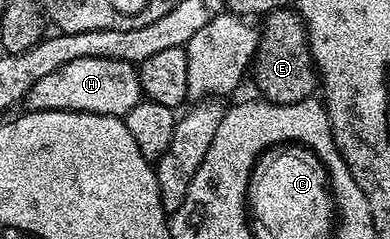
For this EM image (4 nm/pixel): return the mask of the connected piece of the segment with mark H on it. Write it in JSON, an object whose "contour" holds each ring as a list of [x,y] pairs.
{"contour":[[[76,58],[63,68],[43,76],[25,94],[24,105],[29,110],[70,110],[80,114],[106,114],[124,118],[135,104],[143,101],[141,81],[137,75],[138,67],[131,62],[111,60],[110,58]]]}

